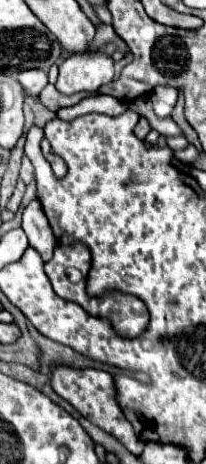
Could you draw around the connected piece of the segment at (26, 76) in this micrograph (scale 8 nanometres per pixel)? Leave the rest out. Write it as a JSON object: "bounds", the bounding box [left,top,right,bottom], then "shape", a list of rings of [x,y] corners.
{"bounds":[17,69,49,95],"shape":[[[25,69],[25,71],[17,73],[17,81],[25,87],[27,93],[33,93],[33,95],[39,95],[45,89],[45,85],[49,83],[47,73],[41,69]]]}

